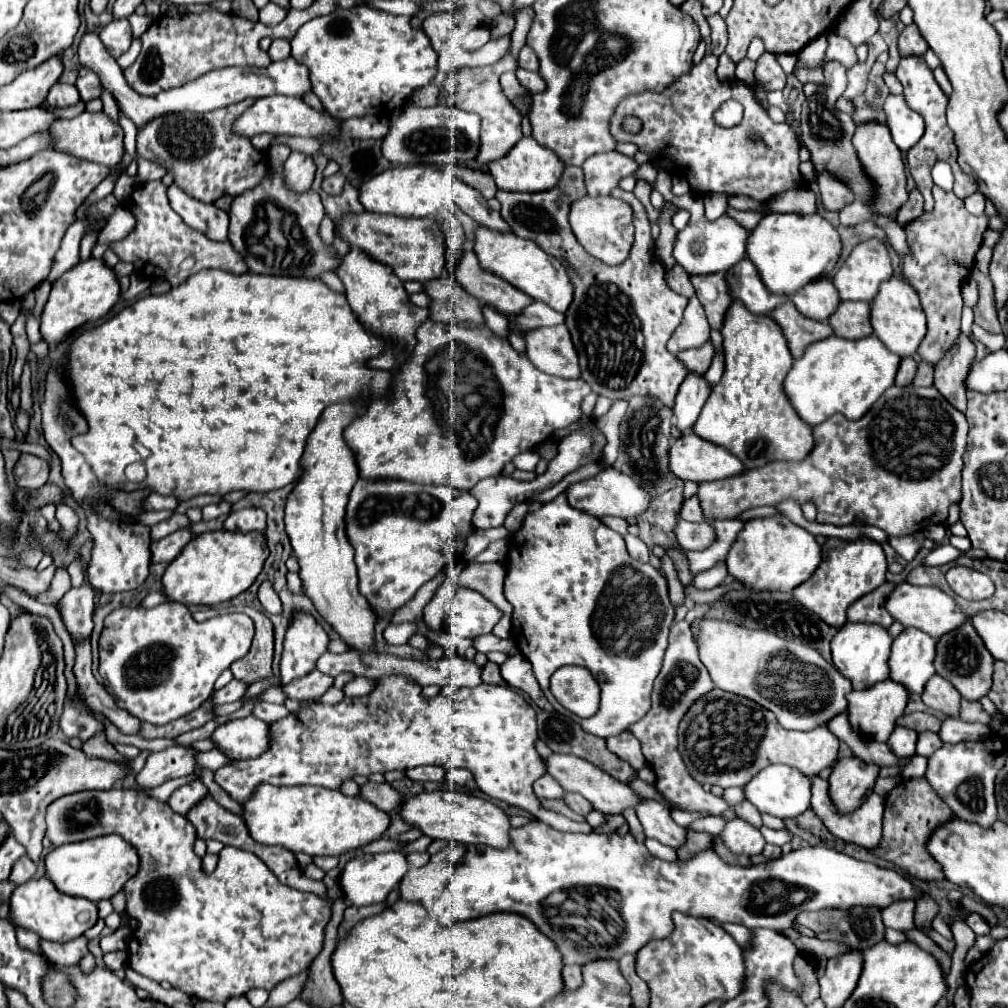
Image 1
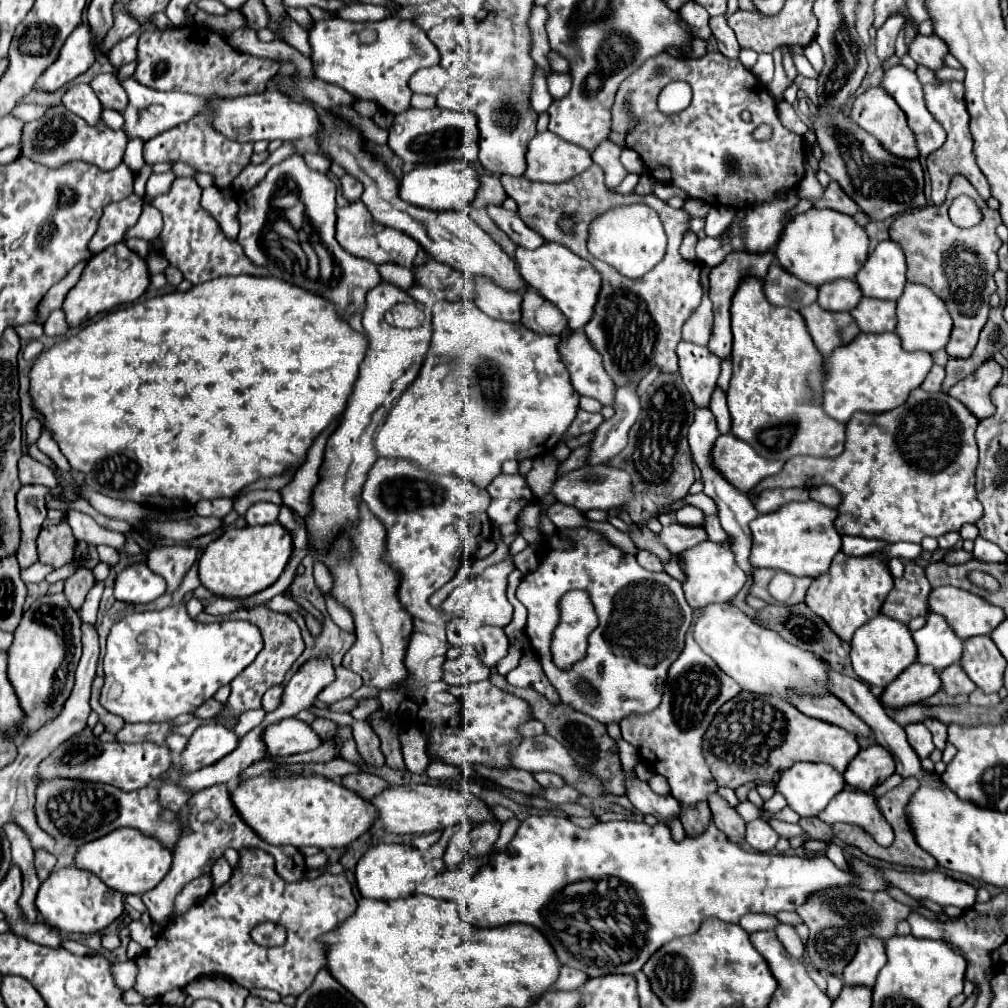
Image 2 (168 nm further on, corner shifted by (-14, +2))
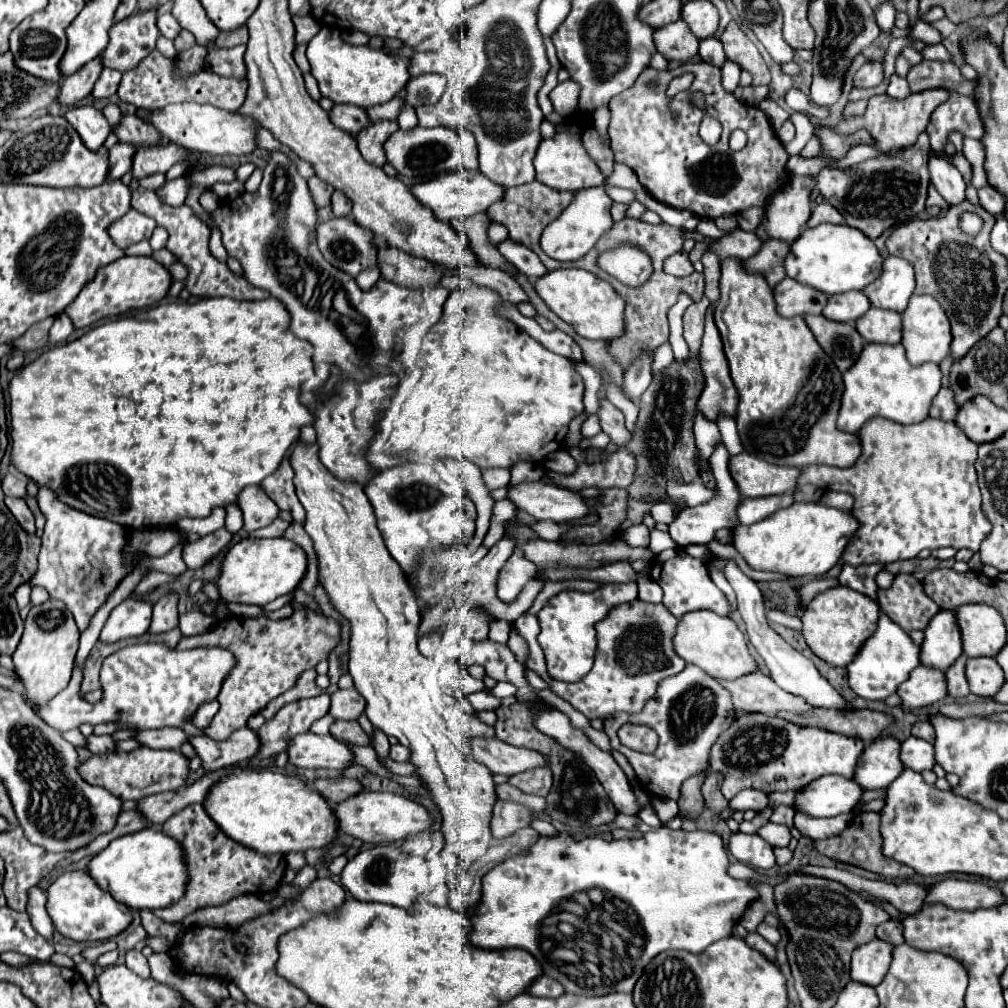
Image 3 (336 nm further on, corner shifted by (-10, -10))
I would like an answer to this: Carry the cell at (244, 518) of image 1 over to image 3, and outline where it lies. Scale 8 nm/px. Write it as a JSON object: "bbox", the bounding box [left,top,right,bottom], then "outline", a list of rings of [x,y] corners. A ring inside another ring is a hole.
{"bbox":[238,485,280,533],"outline":[[[260,485],[242,489],[242,493],[238,497],[238,507],[244,515],[244,529],[248,533],[270,525],[280,513],[278,505],[264,493],[264,489]]]}

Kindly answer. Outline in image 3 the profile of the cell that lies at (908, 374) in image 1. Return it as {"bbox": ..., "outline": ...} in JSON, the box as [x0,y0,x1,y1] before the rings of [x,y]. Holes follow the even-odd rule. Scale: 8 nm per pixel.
{"bbox":[932,387,958,421],"outline":[[[942,387],[940,393],[936,395],[936,401],[932,403],[932,417],[944,421],[956,421],[956,413],[958,413],[958,405],[954,401],[952,389]]]}

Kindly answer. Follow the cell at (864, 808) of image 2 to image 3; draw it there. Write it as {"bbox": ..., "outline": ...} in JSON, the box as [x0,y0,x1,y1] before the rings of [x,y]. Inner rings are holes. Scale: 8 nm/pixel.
{"bbox":[794,809,854,839],"outline":[[[796,809],[794,827],[810,839],[826,839],[826,837],[836,837],[838,833],[842,833],[848,827],[852,817],[854,817],[852,813],[840,815],[840,817],[812,817]]]}

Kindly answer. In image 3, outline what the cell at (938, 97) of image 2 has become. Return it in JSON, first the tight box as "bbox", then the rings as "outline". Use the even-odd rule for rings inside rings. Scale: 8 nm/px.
{"bbox":[928,93,984,151],"outline":[[[950,93],[950,97],[932,113],[928,123],[930,145],[936,151],[944,151],[950,131],[962,131],[964,137],[980,139],[984,135],[984,123],[978,113],[978,105],[964,95]]]}

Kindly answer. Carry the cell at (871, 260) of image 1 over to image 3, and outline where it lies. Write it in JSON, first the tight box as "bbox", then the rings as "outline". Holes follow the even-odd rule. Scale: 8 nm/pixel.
{"bbox":[864,257,916,313],"outline":[[[888,257],[884,261],[884,271],[880,279],[868,285],[864,289],[864,295],[870,299],[872,307],[902,313],[908,307],[914,287],[916,287],[914,267],[902,257]]]}

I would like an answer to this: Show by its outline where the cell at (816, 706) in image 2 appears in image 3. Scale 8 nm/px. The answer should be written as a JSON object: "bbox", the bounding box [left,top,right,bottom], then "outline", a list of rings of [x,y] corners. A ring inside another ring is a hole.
{"bbox":[718,671,814,715],"outline":[[[756,671],[742,675],[732,681],[718,681],[732,695],[732,703],[740,711],[760,711],[764,715],[774,715],[776,711],[806,713],[814,707],[804,699],[782,691],[768,675]]]}

